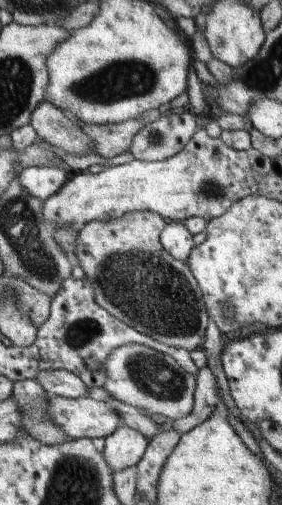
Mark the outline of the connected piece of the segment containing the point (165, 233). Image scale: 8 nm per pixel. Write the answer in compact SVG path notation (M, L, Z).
M166 221L160 233L160 243L174 259L187 262L195 242L192 233L188 232L183 222Z

